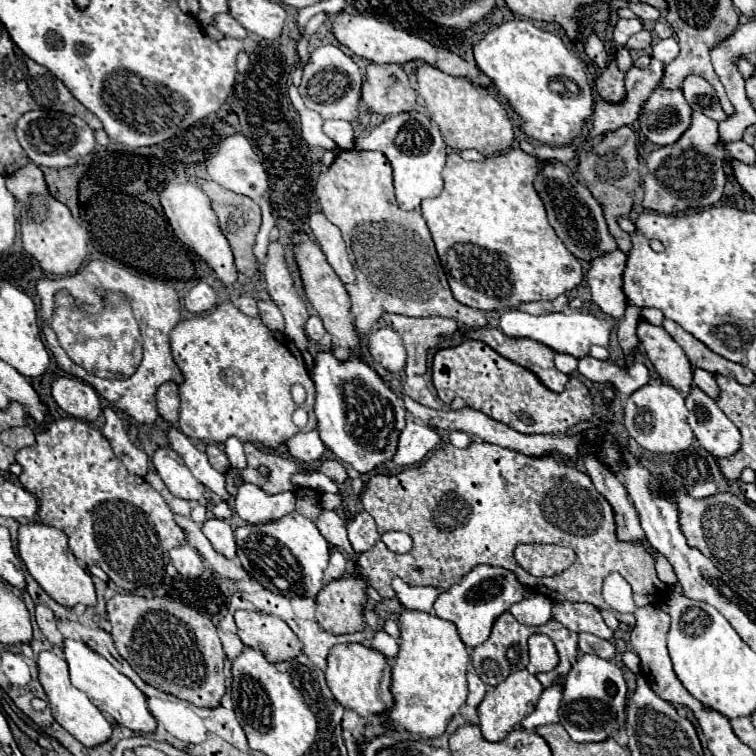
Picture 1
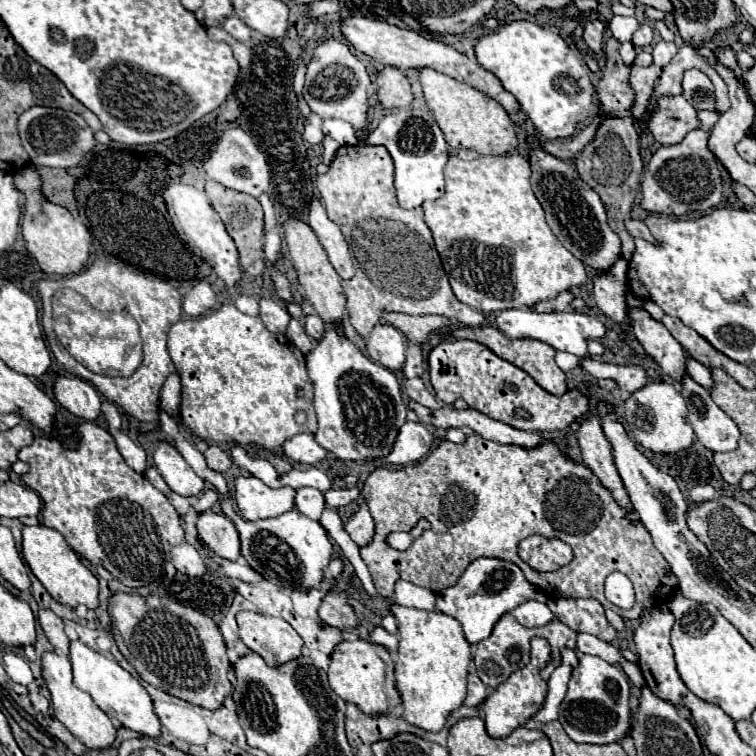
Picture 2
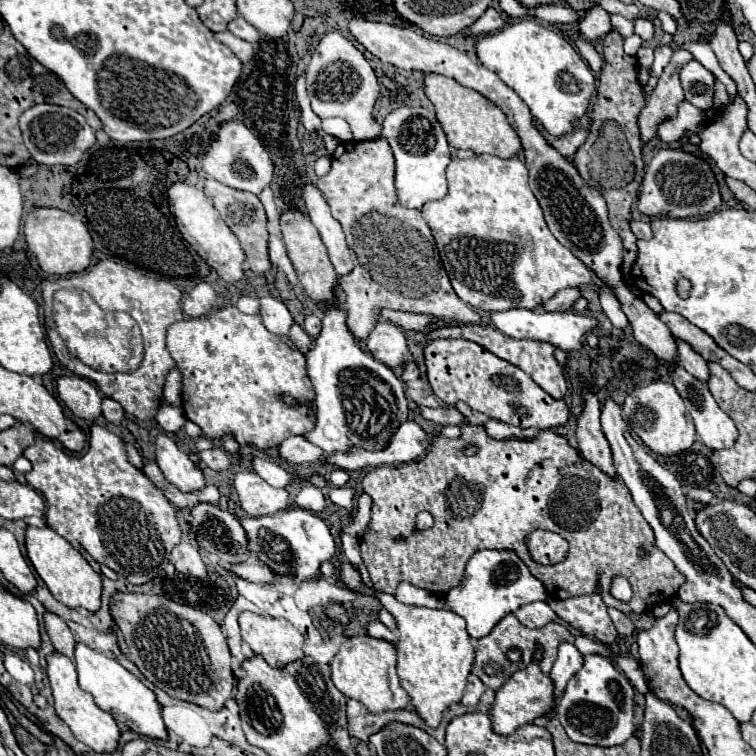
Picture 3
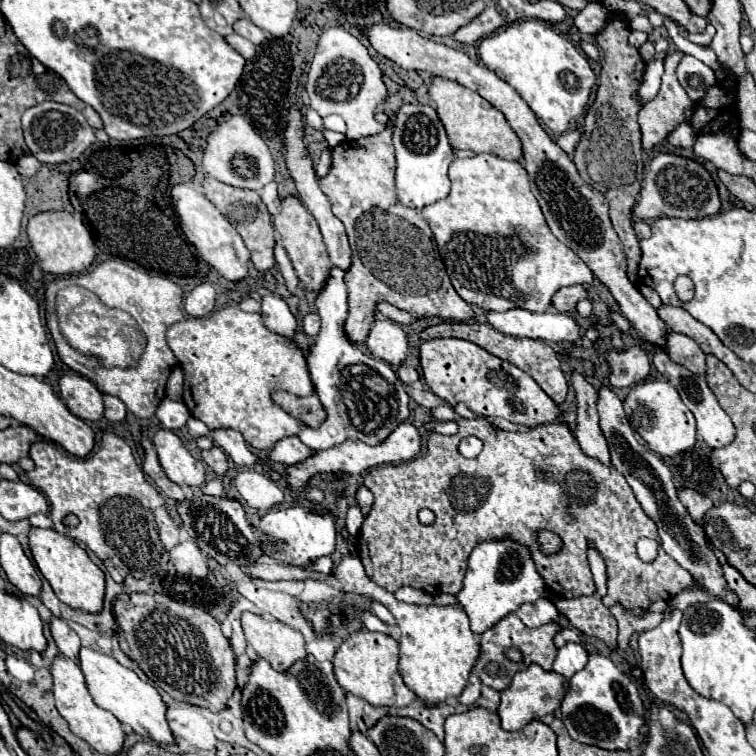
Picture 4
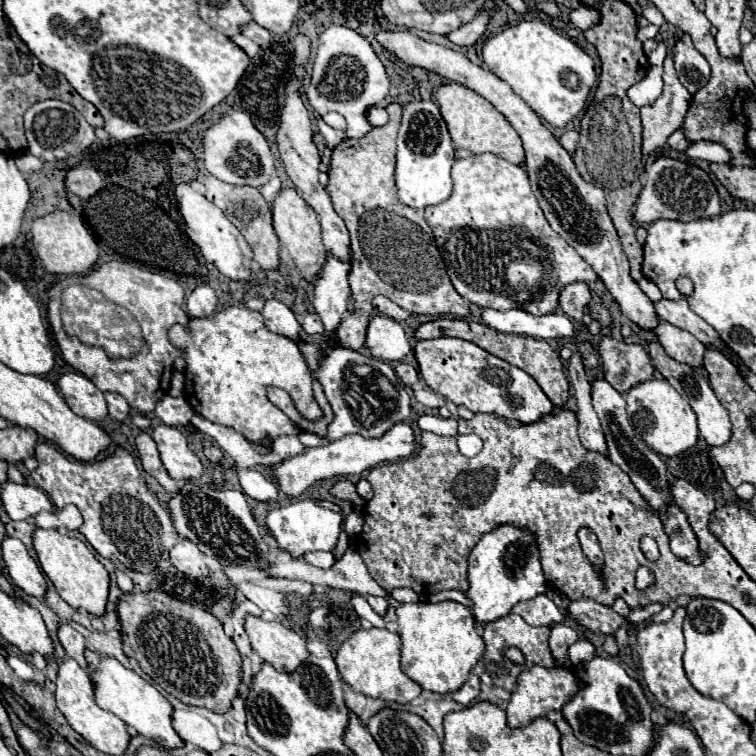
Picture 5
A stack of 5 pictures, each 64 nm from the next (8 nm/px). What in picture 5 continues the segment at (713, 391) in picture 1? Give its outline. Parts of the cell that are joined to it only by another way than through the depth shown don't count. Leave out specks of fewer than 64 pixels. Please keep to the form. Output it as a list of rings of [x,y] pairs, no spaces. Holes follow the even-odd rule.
[[[660,320],[658,326],[654,328],[654,334],[658,336],[666,354],[672,356],[674,360],[684,362],[692,368],[702,366],[702,356],[704,356],[706,348],[690,332],[684,332],[682,328],[676,328],[674,324],[668,324],[666,320]]]

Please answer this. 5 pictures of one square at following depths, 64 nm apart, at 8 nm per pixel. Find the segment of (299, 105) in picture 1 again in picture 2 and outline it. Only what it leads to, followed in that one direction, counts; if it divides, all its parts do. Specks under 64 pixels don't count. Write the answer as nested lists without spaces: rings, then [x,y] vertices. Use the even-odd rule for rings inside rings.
[[[310,114],[308,116],[308,124],[304,128],[304,138],[310,142],[310,144],[318,144],[322,142],[324,134],[322,134],[322,118],[318,114]]]

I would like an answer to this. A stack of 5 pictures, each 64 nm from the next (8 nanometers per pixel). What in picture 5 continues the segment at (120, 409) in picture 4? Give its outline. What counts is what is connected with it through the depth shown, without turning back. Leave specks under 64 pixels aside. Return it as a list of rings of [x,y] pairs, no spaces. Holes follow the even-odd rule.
[[[106,392],[106,402],[108,402],[108,416],[112,420],[124,420],[130,414],[130,406],[124,400],[124,396],[116,392]]]

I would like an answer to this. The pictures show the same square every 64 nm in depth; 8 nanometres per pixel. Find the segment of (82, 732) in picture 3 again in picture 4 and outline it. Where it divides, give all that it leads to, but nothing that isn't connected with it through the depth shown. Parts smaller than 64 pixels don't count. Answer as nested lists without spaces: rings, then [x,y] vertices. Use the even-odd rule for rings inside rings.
[[[58,656],[52,664],[52,676],[54,676],[56,708],[58,708],[60,716],[68,722],[70,730],[76,736],[80,736],[82,740],[86,740],[100,754],[118,754],[122,750],[124,738],[126,738],[126,734],[122,732],[122,724],[114,714],[110,714],[94,704],[94,700],[88,692],[88,686],[84,684],[84,674],[80,672],[80,666],[66,656]]]

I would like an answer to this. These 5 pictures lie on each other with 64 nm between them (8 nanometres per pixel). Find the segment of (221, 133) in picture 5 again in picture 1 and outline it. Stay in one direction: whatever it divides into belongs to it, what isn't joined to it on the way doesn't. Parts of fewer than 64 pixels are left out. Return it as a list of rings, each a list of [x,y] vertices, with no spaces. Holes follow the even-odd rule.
[[[232,134],[226,140],[222,140],[216,156],[208,160],[208,168],[206,170],[208,170],[208,176],[214,182],[218,182],[220,186],[224,186],[224,188],[228,188],[232,192],[244,194],[244,196],[248,196],[252,200],[262,198],[264,192],[268,190],[268,174],[264,170],[262,158],[254,152],[252,144],[242,134]]]

